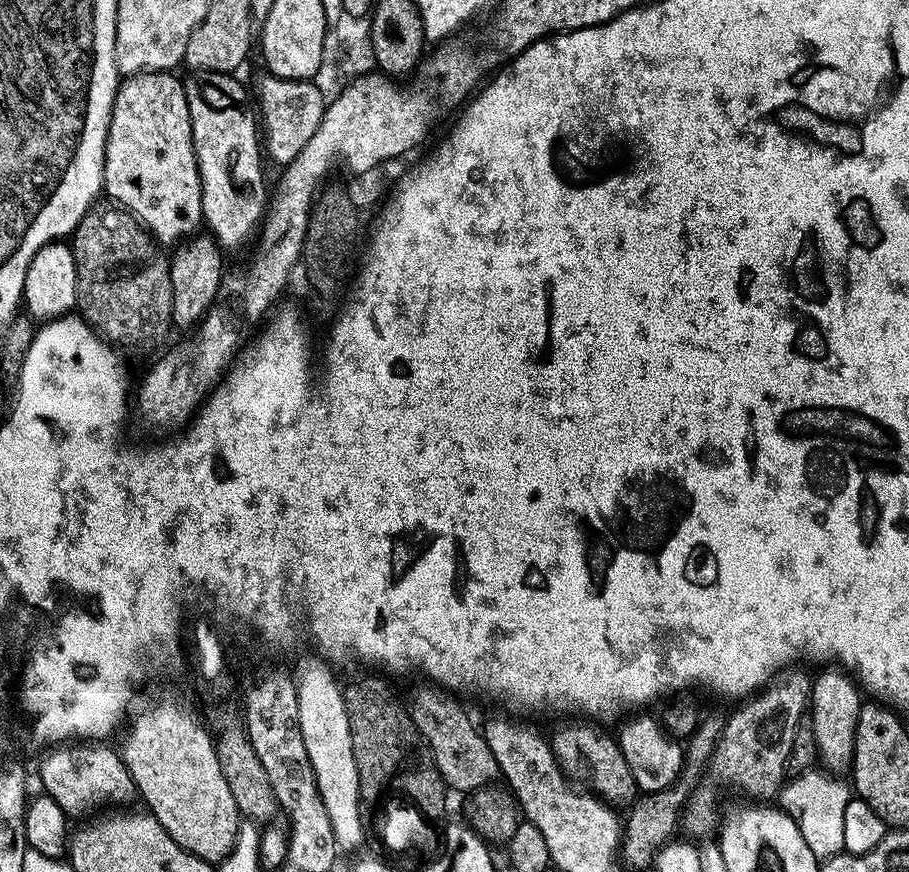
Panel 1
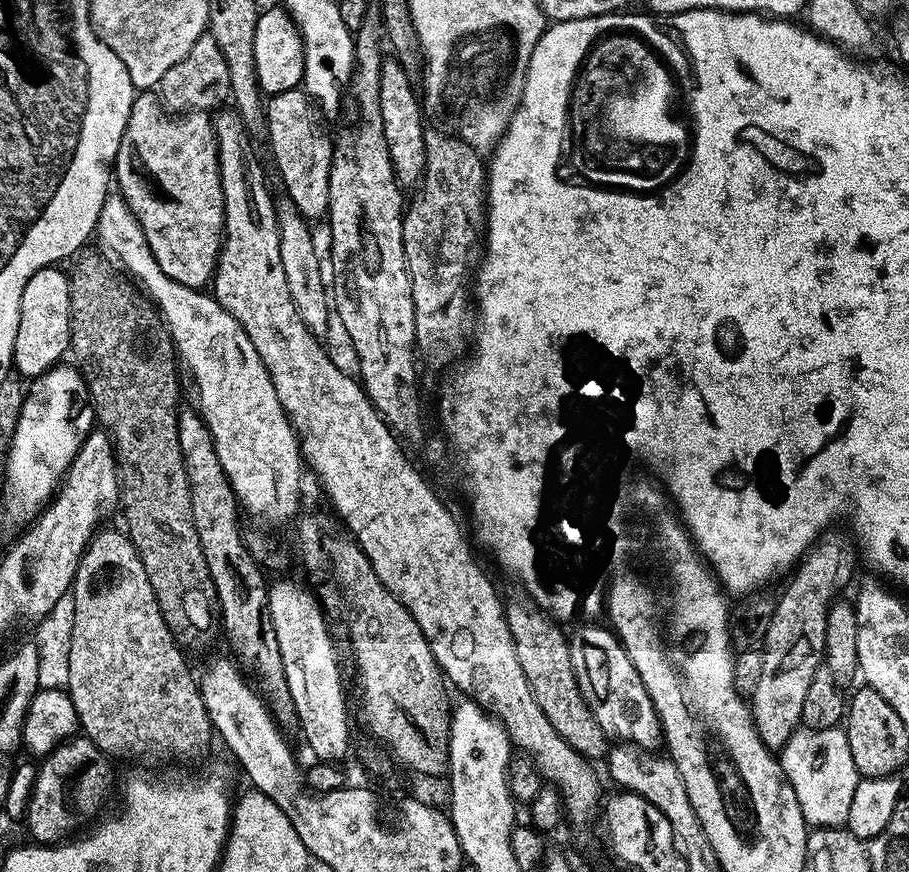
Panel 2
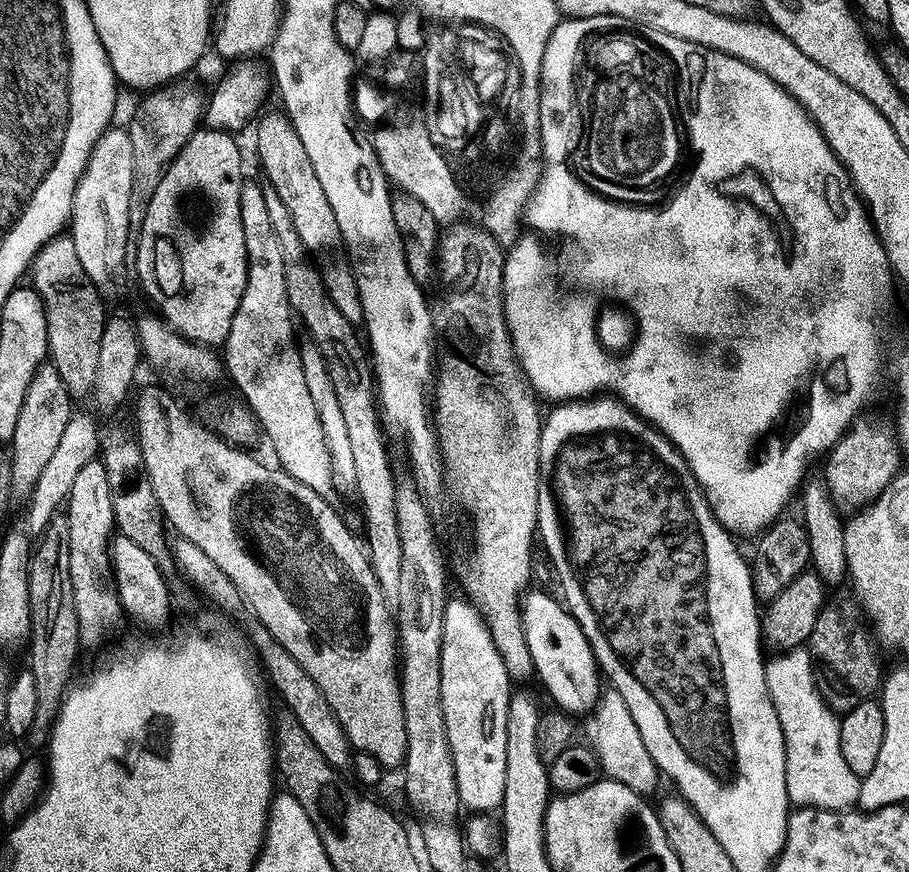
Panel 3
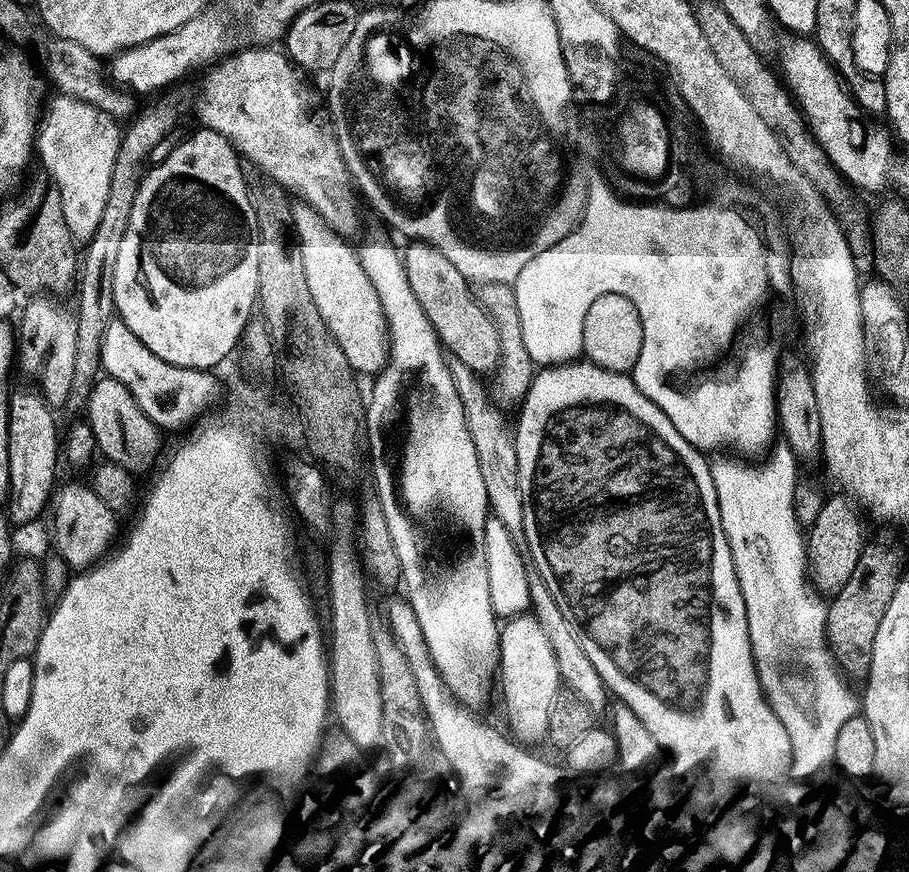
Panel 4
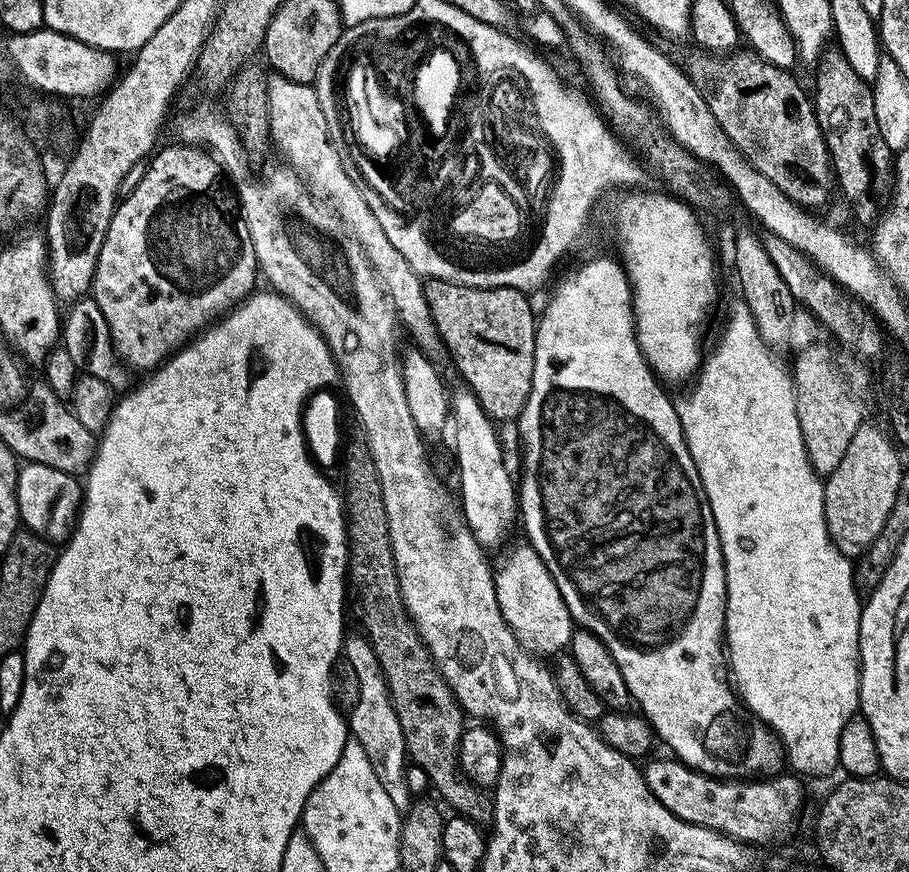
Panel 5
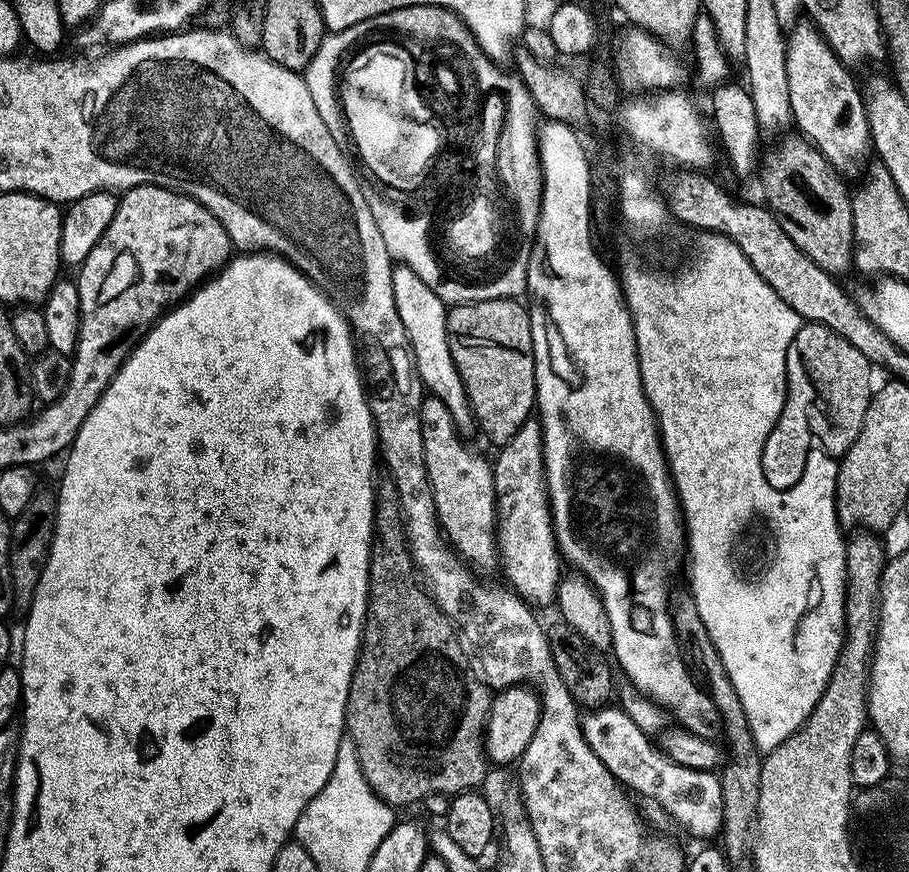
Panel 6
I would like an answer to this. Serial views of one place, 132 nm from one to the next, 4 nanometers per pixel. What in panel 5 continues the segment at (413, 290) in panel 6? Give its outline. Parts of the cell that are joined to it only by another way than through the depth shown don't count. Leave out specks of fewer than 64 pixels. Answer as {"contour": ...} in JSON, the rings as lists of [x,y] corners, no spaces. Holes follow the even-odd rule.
{"contour":[[[471,391],[451,393],[450,432],[452,428],[452,448],[456,451],[456,468],[460,471],[460,505],[464,521],[481,548],[491,550],[504,540],[504,527],[508,519],[518,512],[518,488],[514,476],[504,465],[504,452],[496,437],[493,421],[482,410],[482,406]]]}

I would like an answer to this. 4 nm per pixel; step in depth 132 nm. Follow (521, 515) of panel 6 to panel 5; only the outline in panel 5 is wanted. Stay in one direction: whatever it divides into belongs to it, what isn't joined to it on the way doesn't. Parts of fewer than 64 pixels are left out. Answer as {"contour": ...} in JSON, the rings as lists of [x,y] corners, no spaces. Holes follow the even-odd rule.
{"contour":[[[521,542],[516,544],[494,568],[496,577],[496,597],[502,610],[502,618],[510,626],[529,652],[540,658],[549,658],[555,652],[560,652],[572,643],[574,621],[570,610],[566,610],[566,602],[562,602],[562,594],[558,594],[558,586],[554,586],[554,578],[550,578],[550,570],[531,544]]]}

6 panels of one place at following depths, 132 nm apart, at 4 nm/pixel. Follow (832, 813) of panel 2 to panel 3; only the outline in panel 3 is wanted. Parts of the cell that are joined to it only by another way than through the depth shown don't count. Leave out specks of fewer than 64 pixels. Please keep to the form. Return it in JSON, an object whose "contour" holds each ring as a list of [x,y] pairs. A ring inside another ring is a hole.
{"contour":[[[807,647],[790,648],[764,665],[766,686],[778,714],[786,754],[786,790],[789,801],[801,808],[825,808],[835,812],[851,809],[860,799],[861,777],[846,766],[840,745],[837,713],[816,689],[816,670]]]}

